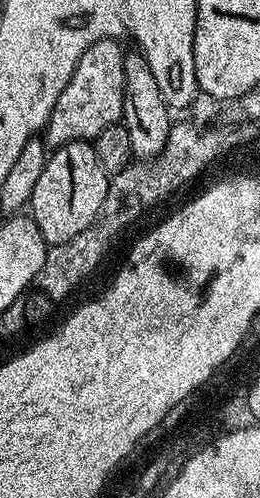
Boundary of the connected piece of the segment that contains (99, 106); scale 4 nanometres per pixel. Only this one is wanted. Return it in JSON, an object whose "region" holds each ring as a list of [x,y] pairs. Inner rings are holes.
{"region":[[[120,39],[94,41],[94,45],[90,45],[90,49],[86,49],[86,53],[82,53],[82,57],[78,57],[78,65],[74,69],[70,81],[66,81],[66,89],[62,89],[48,118],[48,126],[42,131],[42,138],[49,148],[55,149],[74,141],[95,140],[96,135],[102,133],[102,129],[123,120],[124,56],[126,51],[125,48],[120,48],[120,45],[122,45]]]}

